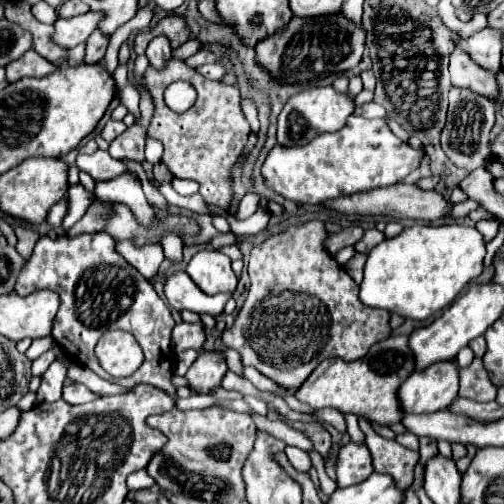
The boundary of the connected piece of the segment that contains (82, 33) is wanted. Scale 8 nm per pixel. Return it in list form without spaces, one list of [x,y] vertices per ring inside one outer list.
[[[83,13],[71,19],[57,19],[55,21],[55,33],[53,33],[53,43],[63,47],[63,49],[71,49],[79,43],[85,43],[89,39],[89,35],[95,31],[95,27],[99,25],[99,21],[103,19],[103,15],[99,13]]]

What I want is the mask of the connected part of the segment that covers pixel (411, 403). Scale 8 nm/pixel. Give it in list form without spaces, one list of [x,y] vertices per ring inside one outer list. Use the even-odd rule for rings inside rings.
[[[457,361],[435,363],[435,367],[415,371],[399,387],[399,401],[405,413],[435,413],[447,409],[457,399],[457,391]]]

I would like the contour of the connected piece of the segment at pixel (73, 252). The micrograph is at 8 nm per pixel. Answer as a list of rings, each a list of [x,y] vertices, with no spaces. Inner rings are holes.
[[[81,233],[75,237],[43,235],[33,255],[23,265],[19,279],[15,283],[15,293],[27,296],[37,289],[51,289],[59,295],[61,305],[53,323],[51,337],[65,351],[71,353],[79,363],[95,371],[99,377],[113,381],[121,387],[135,387],[139,383],[147,383],[163,389],[177,401],[177,387],[171,383],[173,377],[173,351],[171,351],[171,331],[175,321],[171,317],[165,301],[155,293],[153,285],[139,275],[115,249],[115,241],[107,233]],[[123,329],[129,333],[141,333],[151,337],[141,337],[145,347],[145,363],[139,371],[127,379],[111,379],[99,365],[93,349],[103,331]]]

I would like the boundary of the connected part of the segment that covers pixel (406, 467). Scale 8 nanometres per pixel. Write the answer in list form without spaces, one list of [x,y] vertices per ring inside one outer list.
[[[358,417],[358,422],[365,434],[365,443],[371,451],[375,471],[391,475],[401,491],[409,489],[413,483],[413,467],[419,459],[419,453],[399,445],[397,441],[379,437],[367,419]]]

